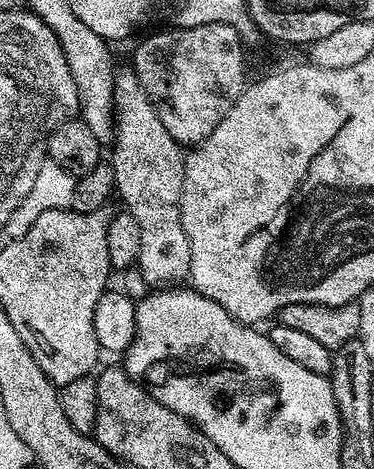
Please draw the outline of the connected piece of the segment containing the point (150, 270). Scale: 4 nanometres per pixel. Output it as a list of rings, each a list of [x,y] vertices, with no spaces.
[[[131,67],[115,69],[114,102],[116,103],[116,135],[110,145],[112,151],[110,163],[114,170],[115,195],[124,199],[123,207],[132,215],[134,222],[138,222],[138,230],[142,234],[139,270],[149,289],[159,290],[179,285],[189,279],[190,270],[190,238],[186,238],[186,230],[182,230],[180,213],[185,149],[177,140],[170,138],[170,130],[162,126],[162,118],[158,118],[146,90],[142,90],[142,82],[138,82],[136,73]]]

